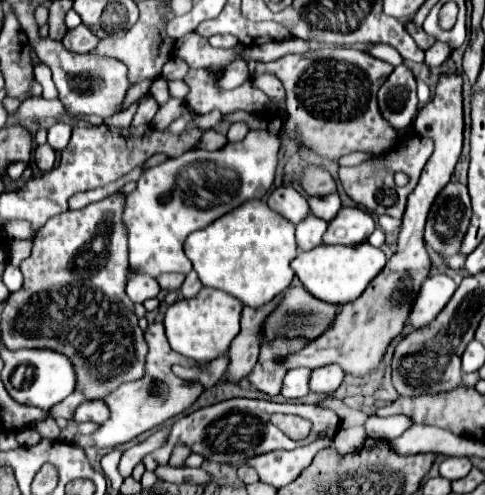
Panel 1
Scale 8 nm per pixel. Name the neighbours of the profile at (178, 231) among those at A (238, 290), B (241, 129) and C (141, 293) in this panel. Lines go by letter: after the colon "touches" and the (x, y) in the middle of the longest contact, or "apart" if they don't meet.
A: touches (210, 223)
B: touches (237, 141)
C: touches (143, 274)

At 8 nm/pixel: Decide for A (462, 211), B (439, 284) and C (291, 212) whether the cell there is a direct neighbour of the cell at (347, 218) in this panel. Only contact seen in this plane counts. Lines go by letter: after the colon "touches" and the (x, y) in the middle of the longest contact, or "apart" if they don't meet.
A: apart
B: apart
C: apart

